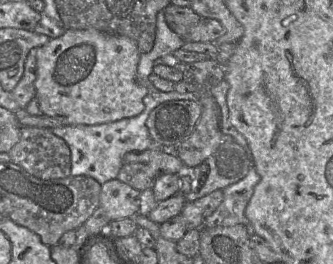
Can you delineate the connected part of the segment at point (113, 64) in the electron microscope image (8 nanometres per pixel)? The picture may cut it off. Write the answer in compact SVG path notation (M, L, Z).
M66 29L60 37L50 38L47 43L45 43L41 47L38 47L36 50L37 64L35 80L35 98L38 101L38 105L42 115L46 115L53 119L56 119L64 126L98 125L138 116L144 111L145 106L143 103L143 99L147 95L147 89L143 84L143 81L137 71L140 55L141 53L139 52L137 44L132 39L125 36L116 36L103 33L97 30Z

